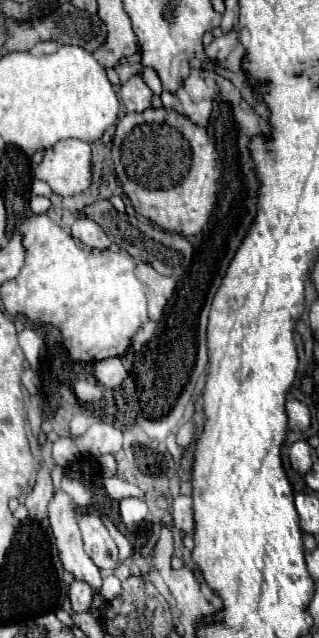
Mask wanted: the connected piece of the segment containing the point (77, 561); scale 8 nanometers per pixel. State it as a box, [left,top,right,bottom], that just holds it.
[50,490,106,620]

